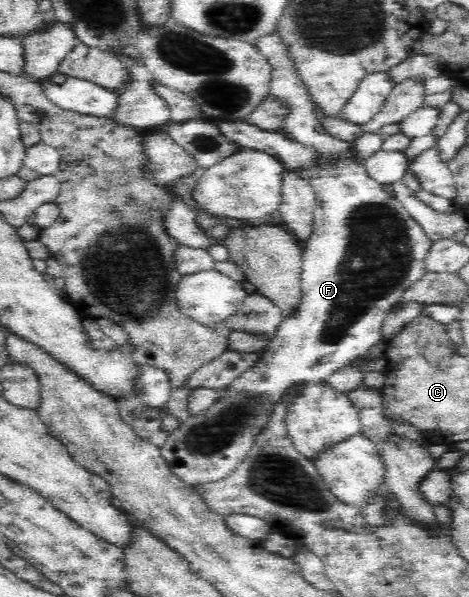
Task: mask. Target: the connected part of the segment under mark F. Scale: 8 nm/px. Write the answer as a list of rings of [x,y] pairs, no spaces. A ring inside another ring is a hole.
[[[278,34],[259,39],[255,45],[274,68],[270,94],[289,100],[294,109],[288,123],[288,131],[284,133],[289,133],[289,138],[325,152],[323,169],[317,175],[308,177],[301,173],[301,176],[312,183],[317,195],[312,230],[303,242],[303,307],[297,313],[297,317],[282,321],[269,349],[260,355],[253,367],[244,371],[243,375],[229,386],[233,390],[249,390],[259,396],[272,395],[279,403],[282,393],[288,387],[299,382],[322,385],[348,361],[362,358],[371,347],[382,340],[382,325],[386,313],[393,304],[403,299],[409,287],[420,282],[429,271],[427,259],[434,241],[427,235],[425,228],[409,214],[403,203],[383,191],[383,187],[366,174],[363,165],[352,161],[352,157],[346,153],[349,143],[331,137],[319,126],[313,114],[311,100],[308,99],[308,89],[295,78],[293,63],[289,62],[289,56],[286,55]]]

